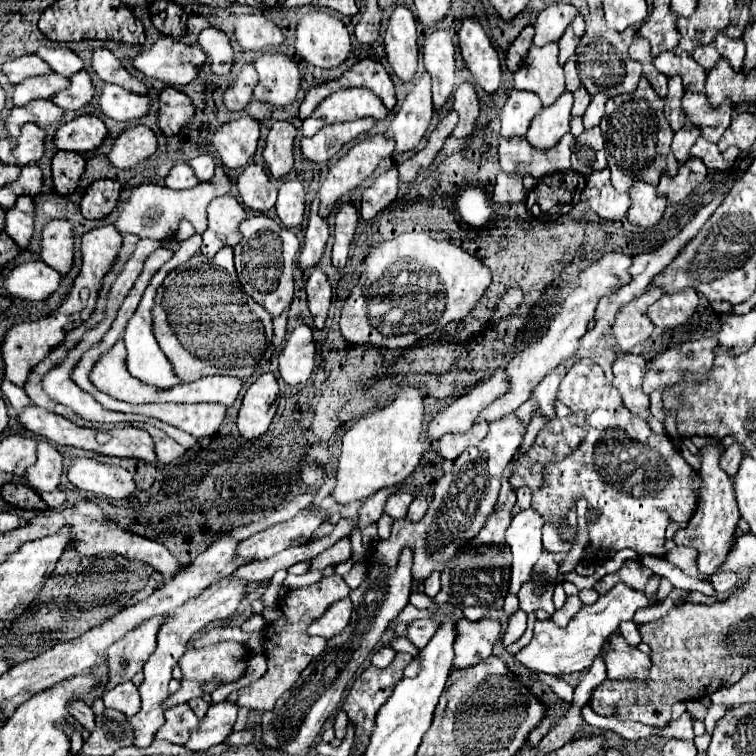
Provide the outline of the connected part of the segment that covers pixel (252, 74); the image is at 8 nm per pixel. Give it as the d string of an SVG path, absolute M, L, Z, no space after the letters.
M248 64L238 74L236 84L224 92L224 106L230 112L242 112L250 104L250 100L252 100L254 84L258 84L258 74L256 74L254 66Z

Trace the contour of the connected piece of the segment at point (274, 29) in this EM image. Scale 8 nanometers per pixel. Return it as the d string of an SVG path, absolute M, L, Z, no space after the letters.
M258 14L238 16L234 24L234 36L238 38L238 44L242 48L254 50L254 52L276 48L286 40L282 30L274 22Z

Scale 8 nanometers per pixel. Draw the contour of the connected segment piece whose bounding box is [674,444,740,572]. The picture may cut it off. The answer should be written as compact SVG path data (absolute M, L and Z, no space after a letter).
M708 444L700 450L702 456L702 468L700 468L700 478L702 478L702 486L698 490L700 502L698 502L698 510L692 516L692 520L688 522L688 526L682 530L684 534L674 534L674 542L676 546L690 546L696 548L698 552L698 572L714 572L718 568L718 564L722 564L722 560L726 560L732 540L736 538L736 524L740 520L738 510L734 508L734 488L730 486L730 478L726 476L726 472L720 468L718 460L720 460L720 444Z

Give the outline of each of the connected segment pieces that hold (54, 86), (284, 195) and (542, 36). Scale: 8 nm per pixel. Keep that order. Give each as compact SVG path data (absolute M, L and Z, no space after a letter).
M58 74L28 78L18 86L14 86L14 106L28 104L30 100L36 100L36 98L50 100L54 94L58 94L64 88L68 88L68 78L62 78Z
M286 180L278 190L278 200L276 200L278 218L286 228L302 226L304 210L306 210L306 200L302 184L298 180Z
M554 4L554 6L548 6L546 10L542 10L534 24L534 28L536 28L534 44L544 46L550 42L558 42L576 14L578 14L578 10L570 4Z

